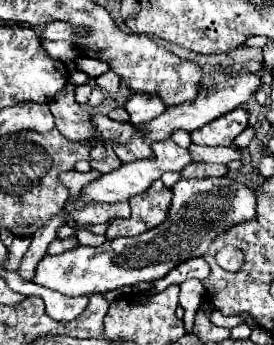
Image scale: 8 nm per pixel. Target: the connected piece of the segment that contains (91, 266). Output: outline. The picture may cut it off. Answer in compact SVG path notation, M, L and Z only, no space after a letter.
M230 176L204 180L180 178L172 186L172 192L174 198L168 216L160 226L154 226L144 234L132 238L116 238L112 242L104 242L98 248L78 246L68 254L46 254L38 262L32 282L66 296L82 296L142 282L154 282L164 278L178 264L204 256L210 244L230 226L256 218L256 190L242 182L230 180Z

